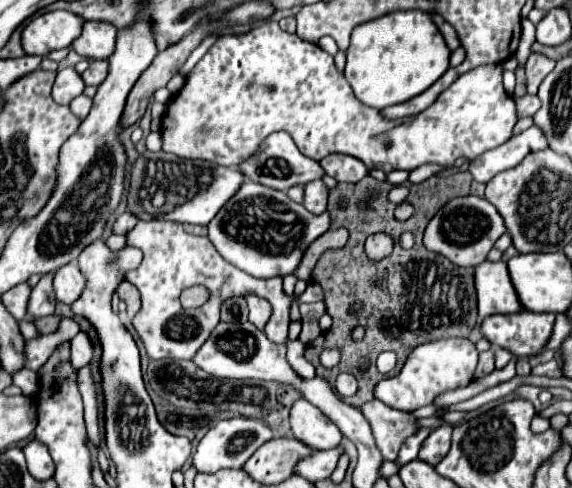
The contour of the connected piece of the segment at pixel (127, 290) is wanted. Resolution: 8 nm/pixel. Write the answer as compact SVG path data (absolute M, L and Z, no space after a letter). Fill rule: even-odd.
M123 281L123 283L117 287L117 295L127 303L127 315L133 319L135 313L139 311L139 307L141 307L141 299L139 299L137 289L135 289L131 283Z

